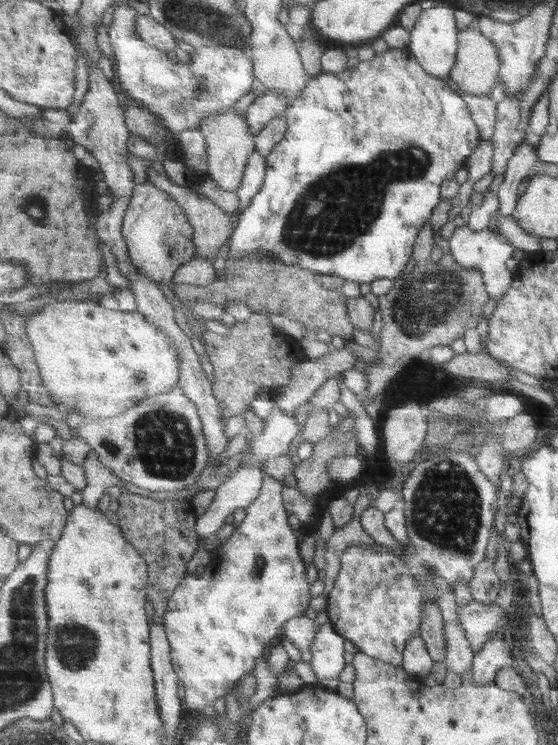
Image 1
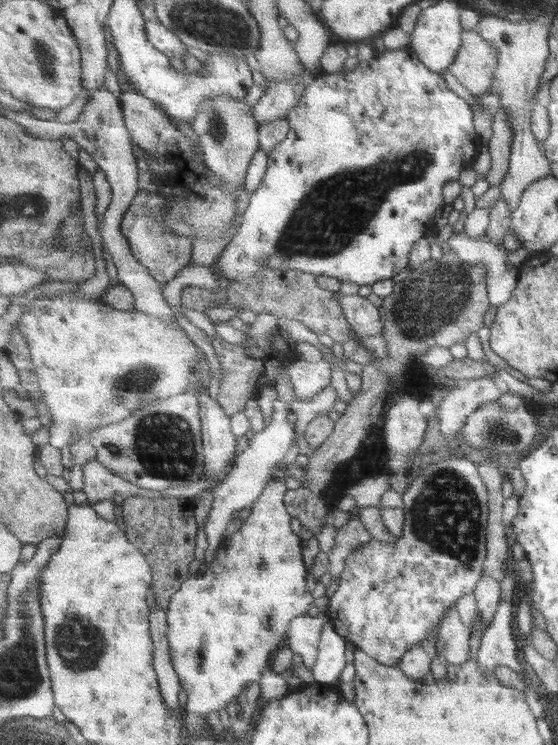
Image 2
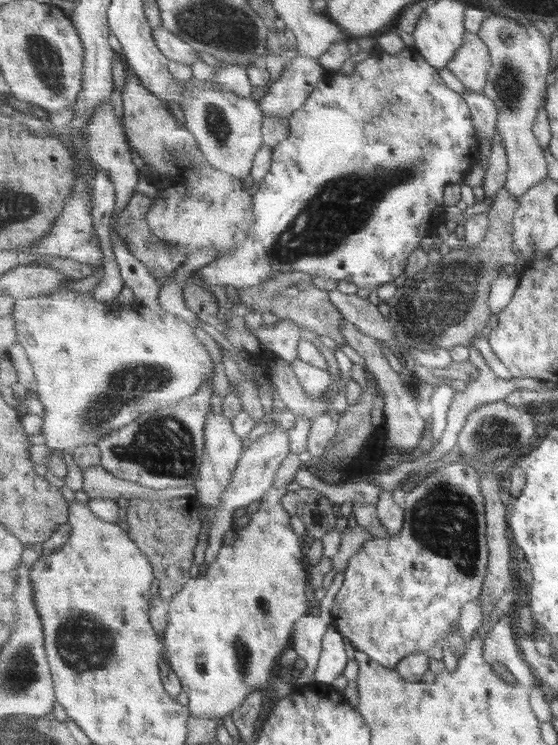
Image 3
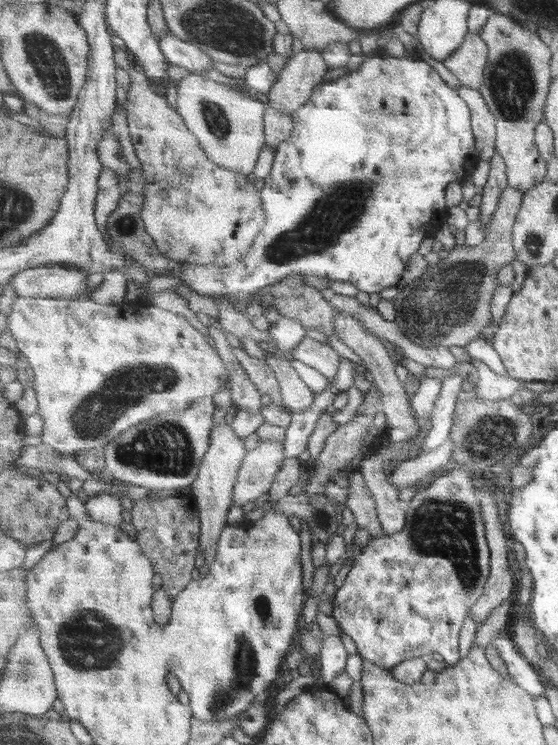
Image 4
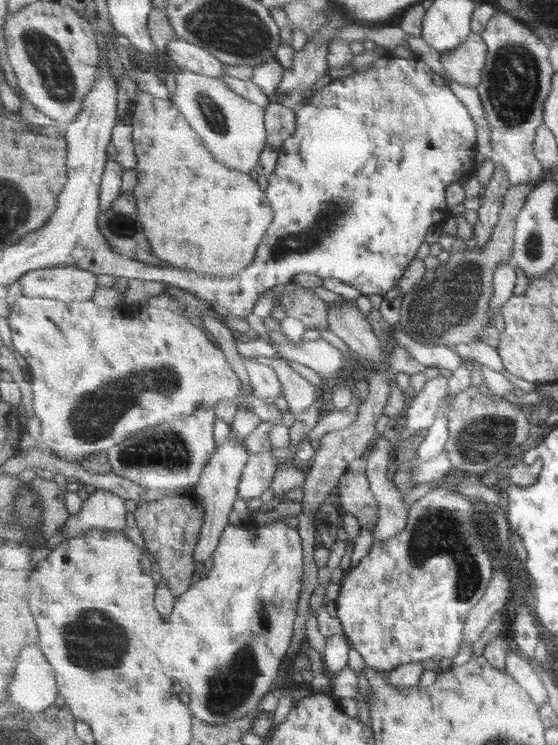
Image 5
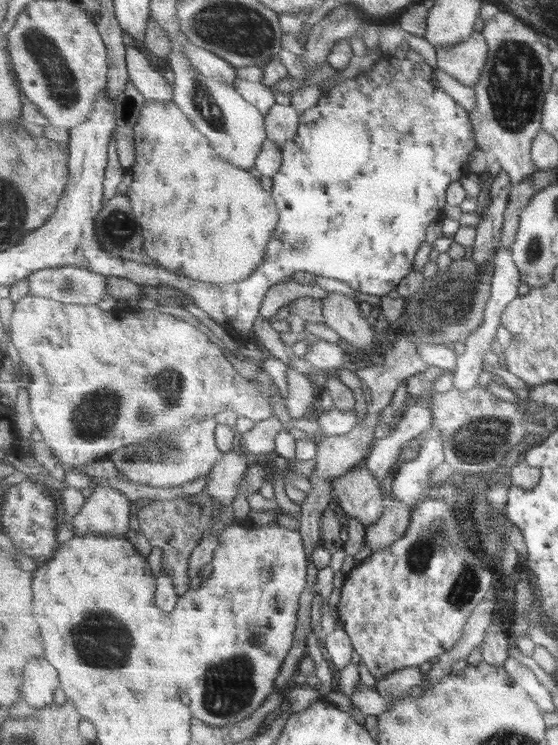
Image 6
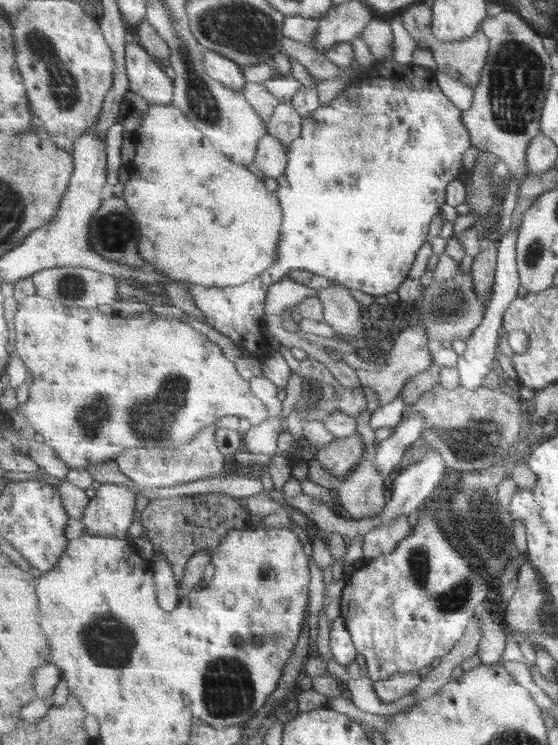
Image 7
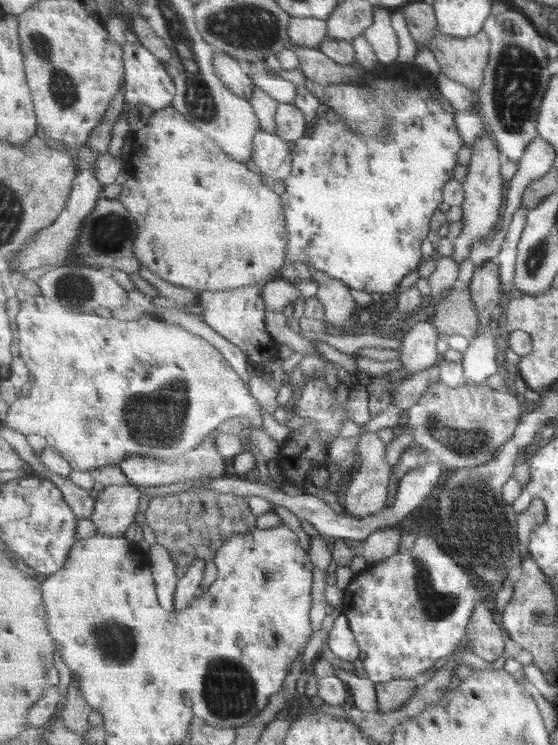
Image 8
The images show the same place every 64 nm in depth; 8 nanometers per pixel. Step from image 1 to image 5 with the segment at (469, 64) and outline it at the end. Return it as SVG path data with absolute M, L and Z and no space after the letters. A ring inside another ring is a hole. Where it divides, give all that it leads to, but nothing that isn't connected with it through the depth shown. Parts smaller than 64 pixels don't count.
M472 32L459 48L443 53L441 60L451 79L465 86L476 87L481 84L488 61L488 46L481 35Z

